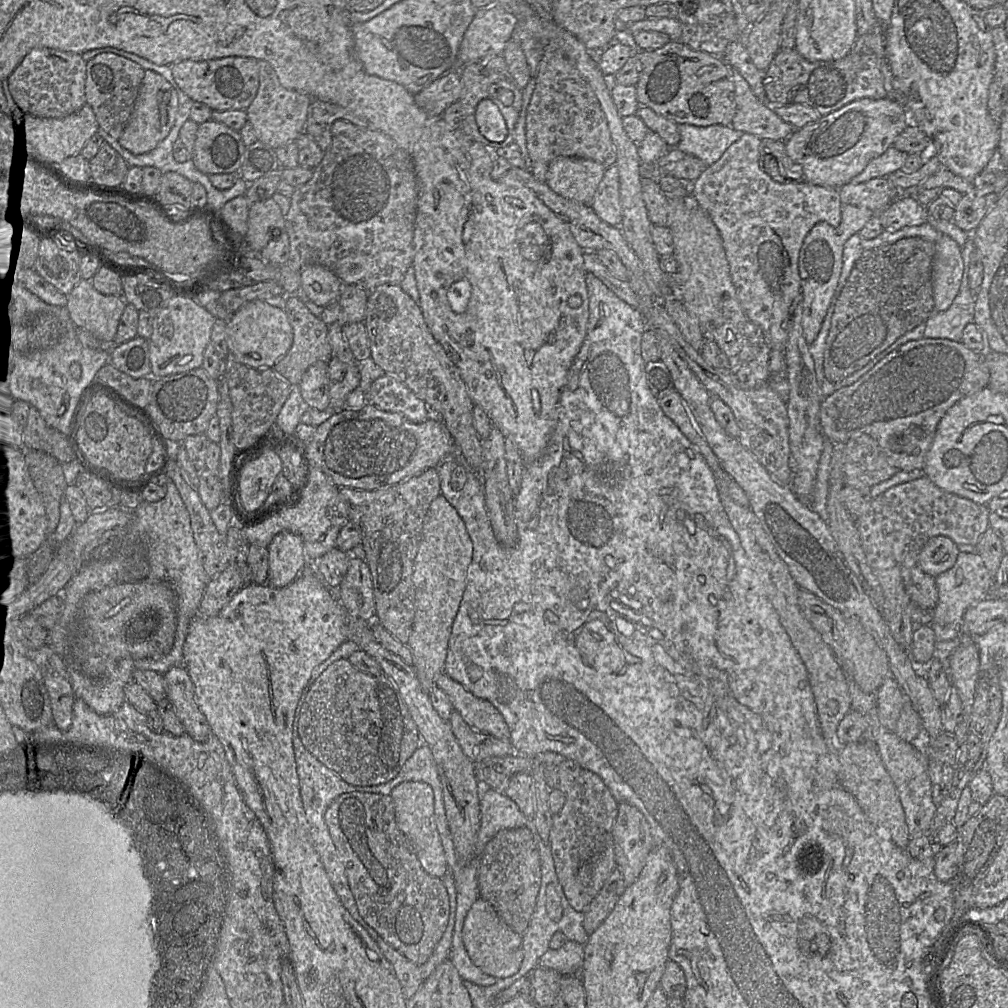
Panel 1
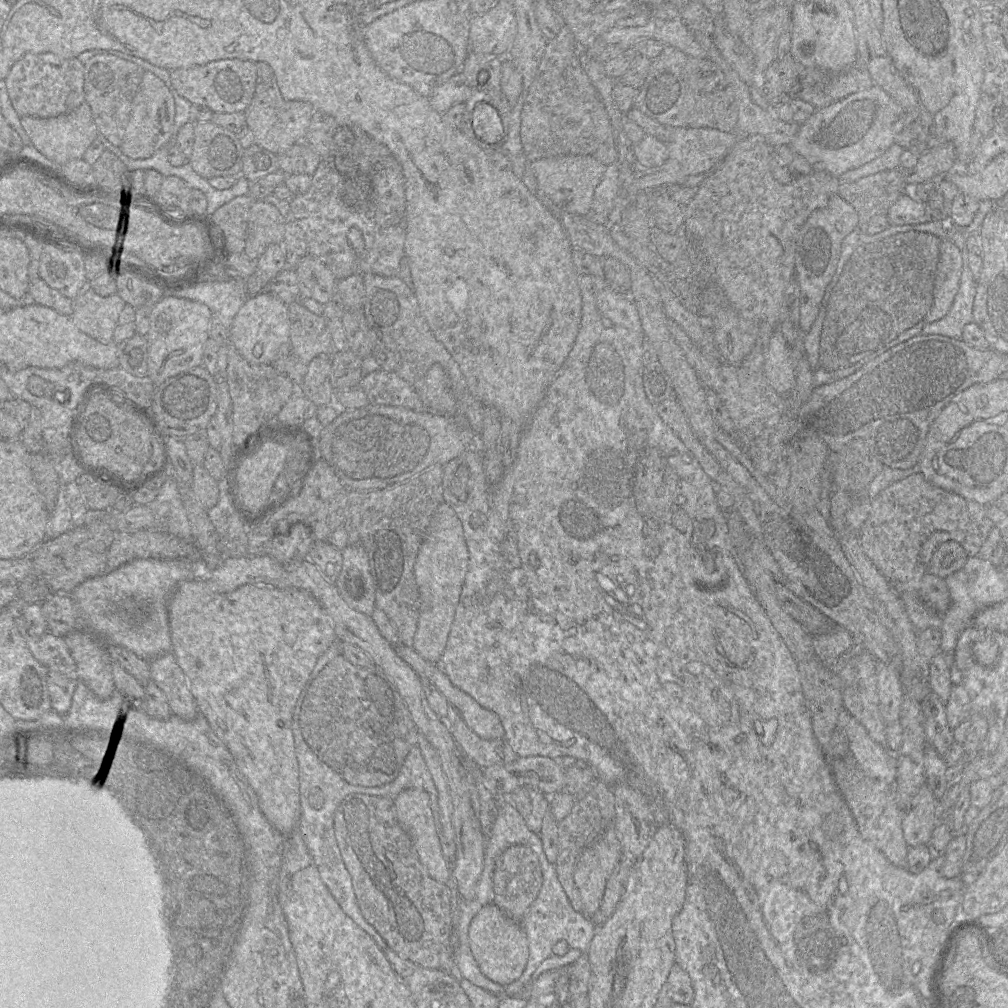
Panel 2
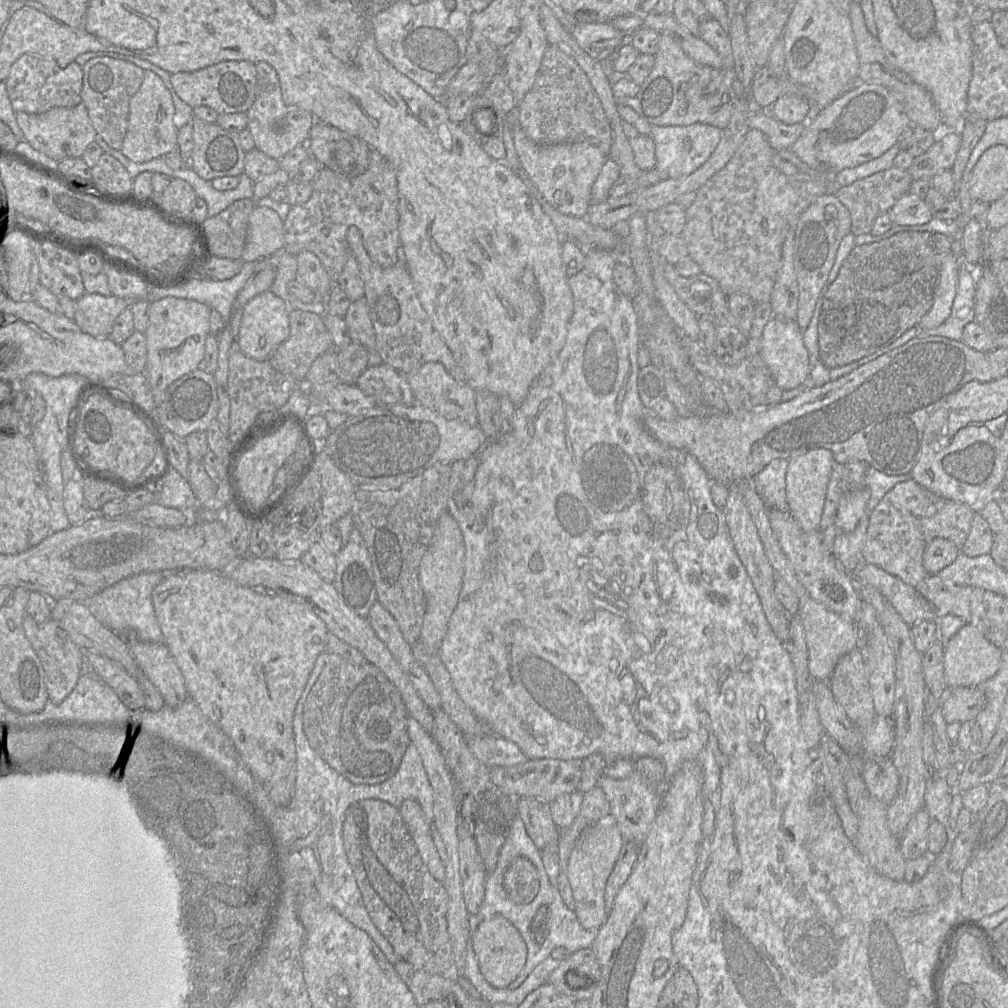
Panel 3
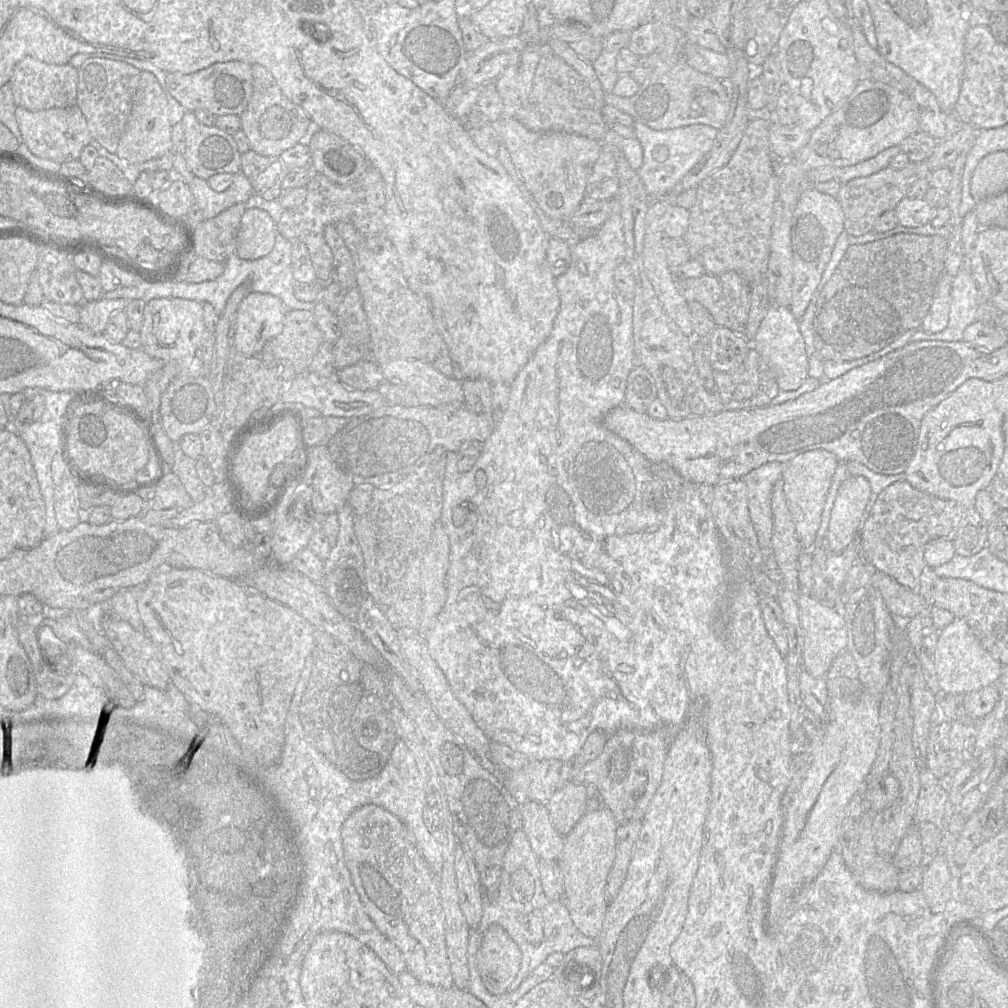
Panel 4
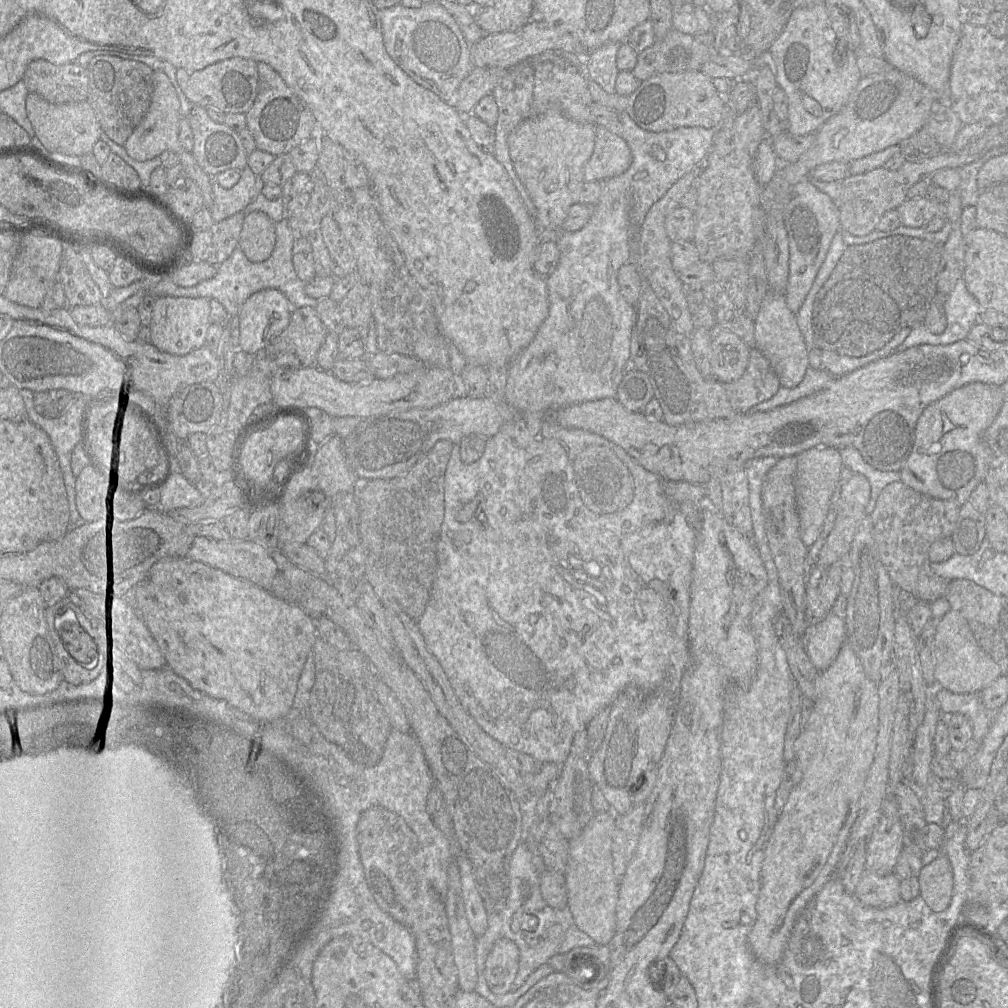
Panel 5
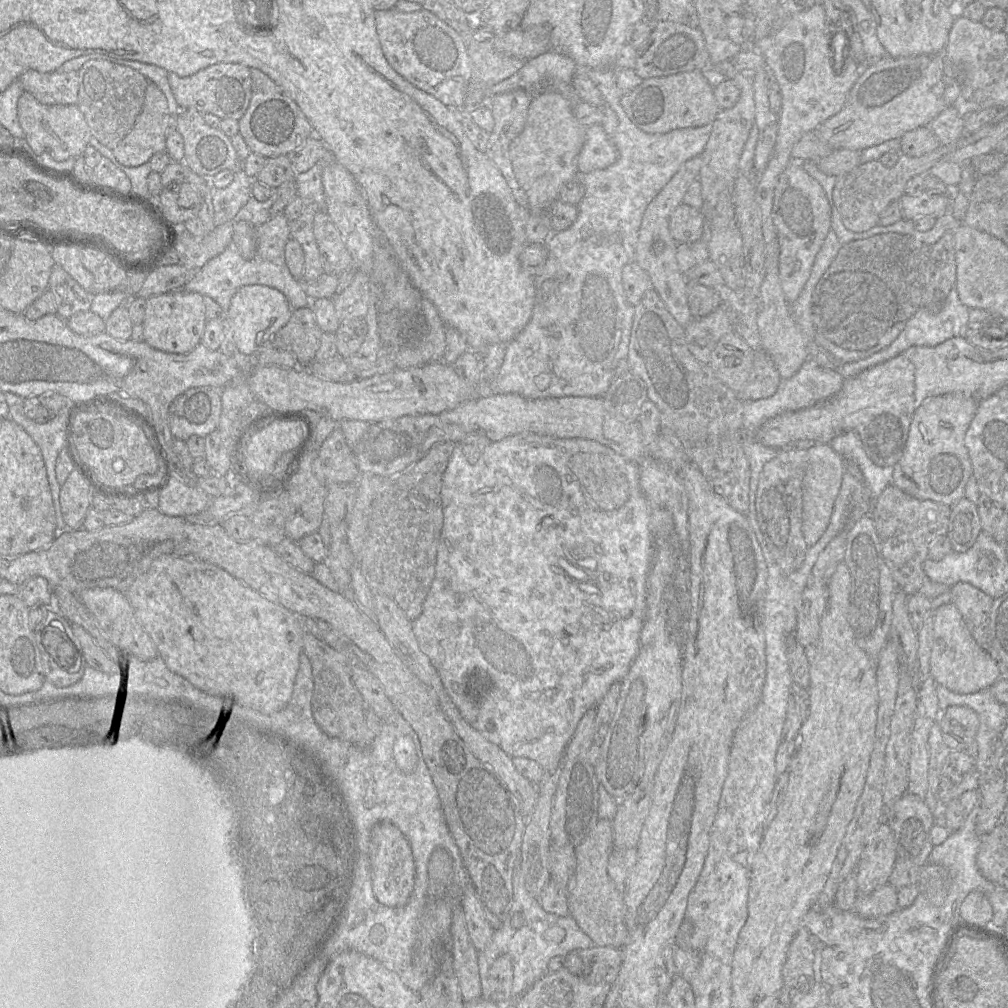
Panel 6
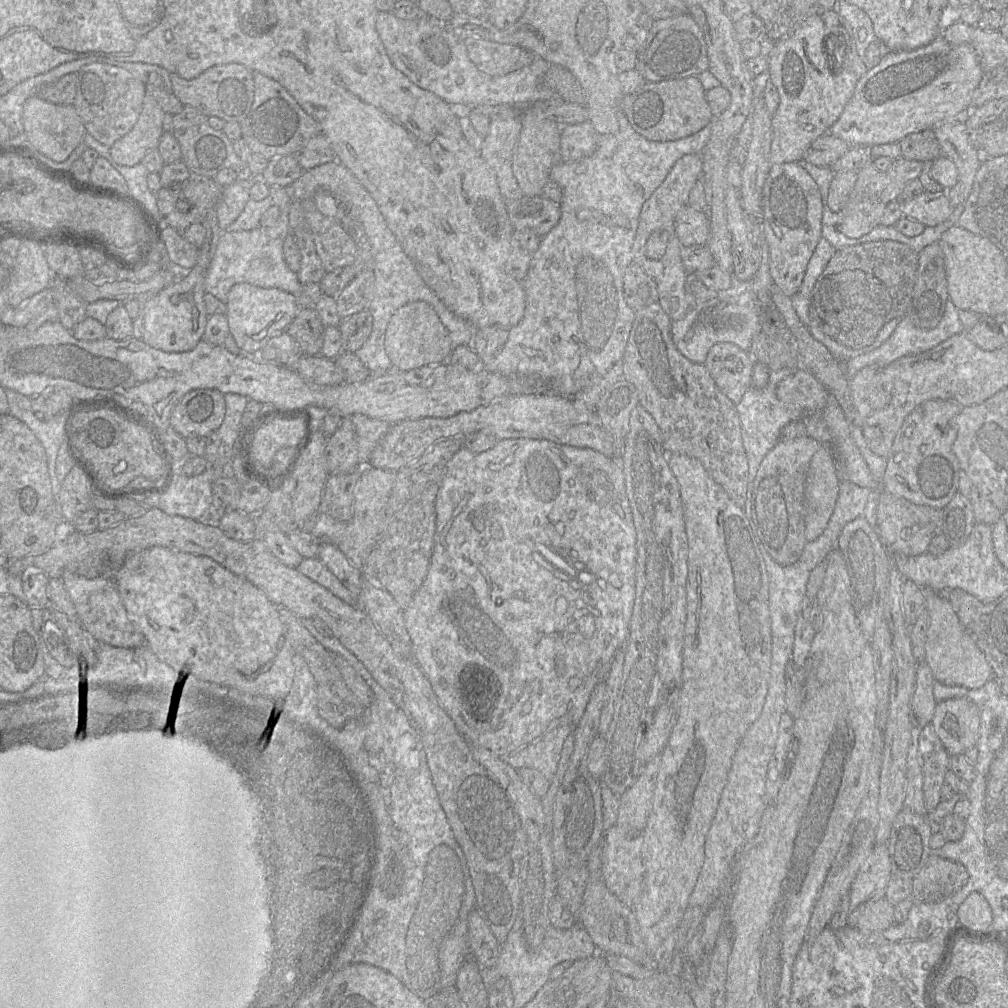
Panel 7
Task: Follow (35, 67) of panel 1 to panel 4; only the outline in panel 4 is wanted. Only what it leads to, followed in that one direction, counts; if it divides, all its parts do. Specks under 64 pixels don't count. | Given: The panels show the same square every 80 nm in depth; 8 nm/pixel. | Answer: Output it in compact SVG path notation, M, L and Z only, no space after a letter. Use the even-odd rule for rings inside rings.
M26 56L15 64L9 82L15 105L27 110L40 111L76 105L78 70L69 63L48 64Z

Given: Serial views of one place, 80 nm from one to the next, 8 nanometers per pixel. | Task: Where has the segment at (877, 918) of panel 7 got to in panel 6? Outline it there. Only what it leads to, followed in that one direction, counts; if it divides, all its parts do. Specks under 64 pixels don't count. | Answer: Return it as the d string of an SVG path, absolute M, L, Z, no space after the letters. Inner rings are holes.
M885 884L869 894L859 894L853 911L863 918L876 918L895 912L898 909L898 890Z

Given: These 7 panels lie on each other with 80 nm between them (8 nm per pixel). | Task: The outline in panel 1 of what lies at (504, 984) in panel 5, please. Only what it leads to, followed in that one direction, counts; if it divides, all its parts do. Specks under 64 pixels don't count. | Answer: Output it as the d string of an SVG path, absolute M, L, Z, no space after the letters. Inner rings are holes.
M478 898L472 904L464 921L462 938L470 959L485 974L502 979L518 972L524 958L522 935L513 931L486 900Z

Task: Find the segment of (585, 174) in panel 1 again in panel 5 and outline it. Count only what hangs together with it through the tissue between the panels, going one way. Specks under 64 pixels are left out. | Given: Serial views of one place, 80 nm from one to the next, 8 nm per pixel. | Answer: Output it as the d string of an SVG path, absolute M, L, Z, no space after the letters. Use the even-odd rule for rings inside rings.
M550 107L548 110L546 110L544 113L537 115L537 116L529 116L525 120L521 121L517 127L515 127L507 138L507 144L509 148L509 155L510 159L512 161L513 167L522 182L522 184L525 186L535 208L536 208L536 214L535 214L535 222L538 226L538 228L541 230L541 241L544 239L553 239L548 238L548 231L555 231L557 229L560 229L562 223L567 218L568 212L570 207L578 202L578 196L580 194L580 191L582 189L582 185L585 182L584 180L584 168L588 160L590 159L594 146L595 146L595 127L596 125L593 123L581 123L574 121L567 117L558 107Z

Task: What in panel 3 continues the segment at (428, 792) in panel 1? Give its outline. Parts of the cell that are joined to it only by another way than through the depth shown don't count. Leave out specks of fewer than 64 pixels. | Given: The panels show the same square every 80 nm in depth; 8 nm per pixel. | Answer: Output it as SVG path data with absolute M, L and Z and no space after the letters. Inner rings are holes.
M411 799L404 800L398 808L402 819L413 838L422 861L430 874L442 882L445 879L445 866L434 844L430 822L426 819L420 804Z

